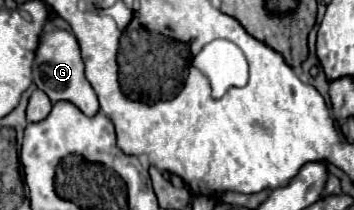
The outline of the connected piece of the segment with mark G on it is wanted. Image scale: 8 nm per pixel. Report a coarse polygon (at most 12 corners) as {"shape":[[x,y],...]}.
{"shape":[[41,34],[33,82],[87,116],[99,110],[77,38]]}

